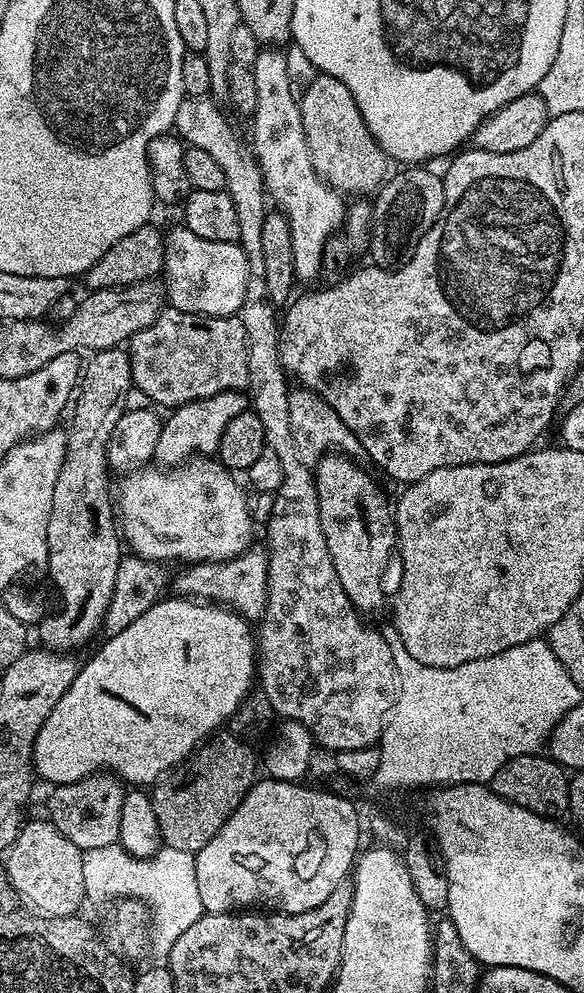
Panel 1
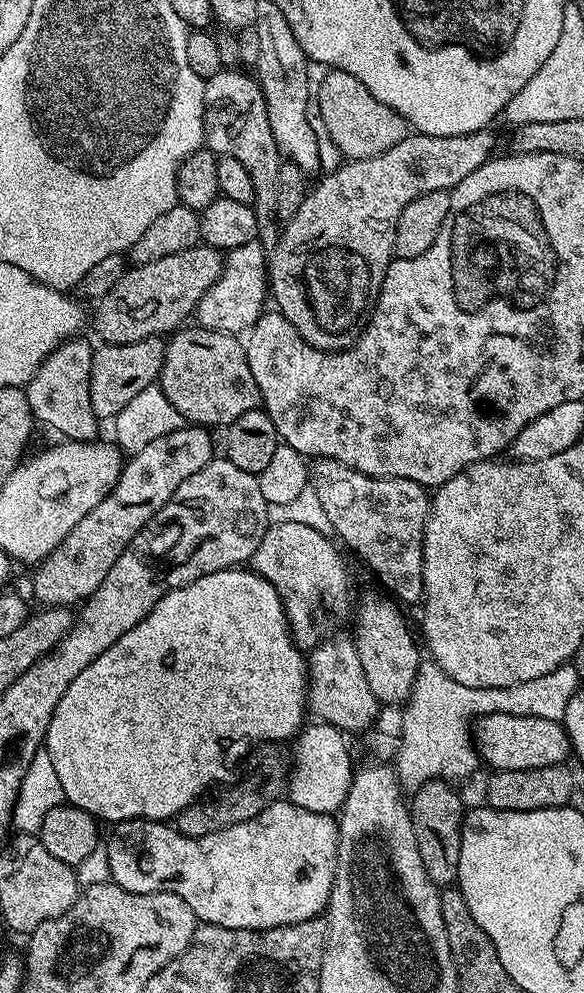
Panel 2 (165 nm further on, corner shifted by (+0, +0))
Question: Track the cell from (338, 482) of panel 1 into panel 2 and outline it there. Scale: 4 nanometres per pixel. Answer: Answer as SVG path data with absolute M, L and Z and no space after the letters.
M368 596L361 602L360 613L356 616L354 643L358 650L358 658L362 658L362 670L366 670L366 682L370 682L370 690L376 701L381 705L397 704L397 706L400 706L407 701L408 695L412 693L414 678L418 674L422 663L421 649L418 647L417 637L415 640L408 633L408 624L404 621L403 614L399 612L401 609L398 607L397 601L392 598L384 599L388 600L375 600L374 597Z

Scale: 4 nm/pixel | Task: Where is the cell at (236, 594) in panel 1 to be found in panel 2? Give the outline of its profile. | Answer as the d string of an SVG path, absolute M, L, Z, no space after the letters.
M282 522L268 527L258 550L254 550L250 561L251 571L264 576L274 590L278 590L280 601L284 604L284 613L288 616L288 626L292 629L292 639L301 650L311 650L321 643L320 607L328 600L328 608L334 615L340 616L348 608L348 591L352 588L352 576L348 573L348 564L344 556L332 545L329 537L318 534L311 526L301 526L299 522Z

